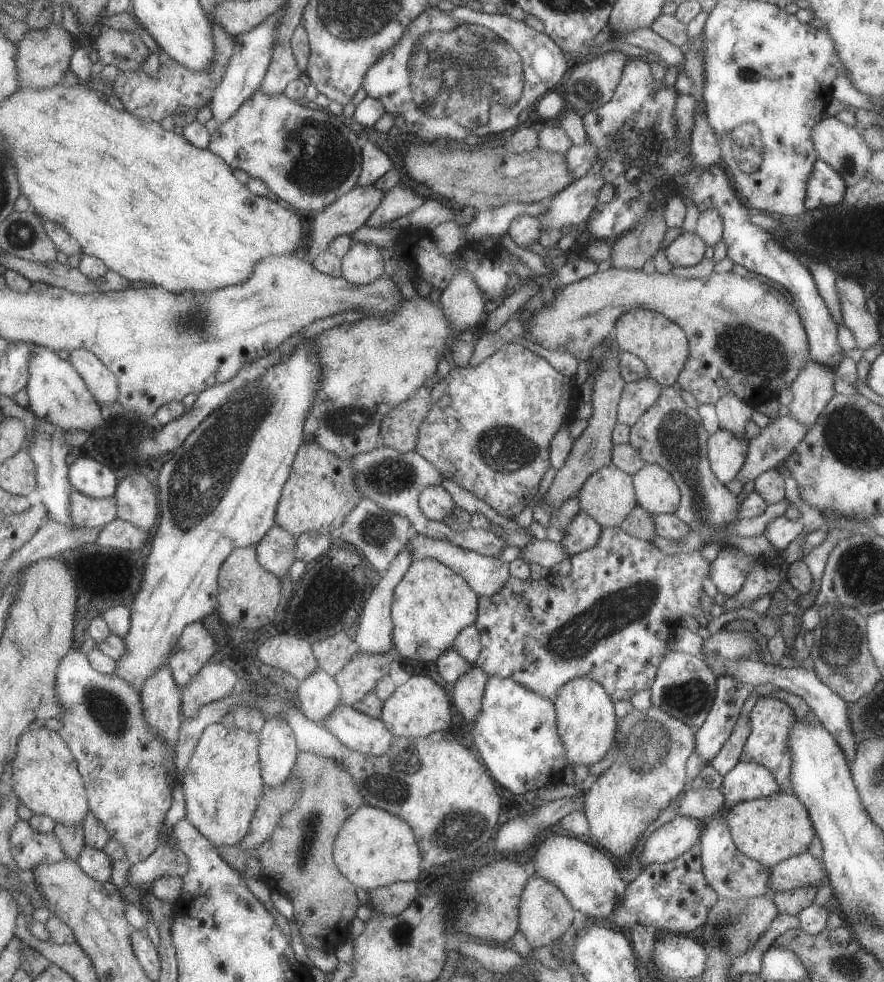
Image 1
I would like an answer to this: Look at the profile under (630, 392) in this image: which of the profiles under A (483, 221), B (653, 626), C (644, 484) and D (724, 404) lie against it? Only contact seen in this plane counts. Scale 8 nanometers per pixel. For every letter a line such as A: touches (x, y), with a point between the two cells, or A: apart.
A: apart
B: apart
C: apart
D: apart

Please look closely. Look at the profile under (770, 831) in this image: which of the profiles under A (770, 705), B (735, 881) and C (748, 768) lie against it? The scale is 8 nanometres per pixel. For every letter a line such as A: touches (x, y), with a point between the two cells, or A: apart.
A: touches (785, 793)
B: touches (740, 850)
C: touches (755, 798)

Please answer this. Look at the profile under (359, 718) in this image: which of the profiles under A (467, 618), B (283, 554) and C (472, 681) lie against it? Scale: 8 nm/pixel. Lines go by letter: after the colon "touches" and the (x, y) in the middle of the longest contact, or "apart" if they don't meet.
A: apart
B: apart
C: apart

